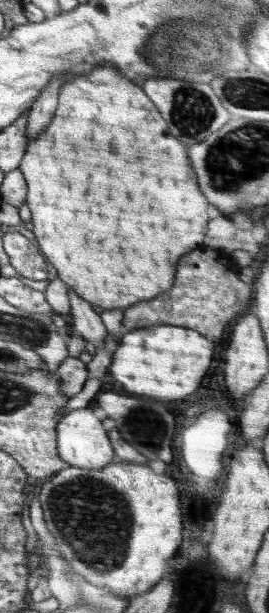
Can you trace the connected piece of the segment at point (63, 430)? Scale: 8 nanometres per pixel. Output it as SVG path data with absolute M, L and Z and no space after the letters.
M94 404L85 409L75 409L62 417L56 428L57 451L63 462L81 468L99 468L112 461L114 449L103 423L95 417Z

